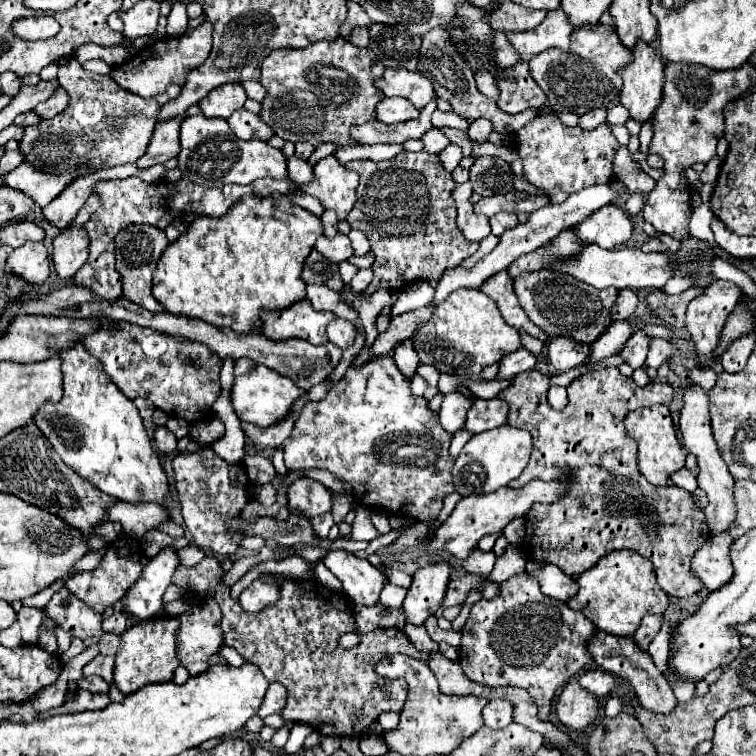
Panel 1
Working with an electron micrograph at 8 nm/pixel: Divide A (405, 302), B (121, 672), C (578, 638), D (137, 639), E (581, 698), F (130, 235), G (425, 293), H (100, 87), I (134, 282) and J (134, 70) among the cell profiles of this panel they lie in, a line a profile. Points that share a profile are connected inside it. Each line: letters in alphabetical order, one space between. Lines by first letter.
A G
B D
C
E
F I
H
J

